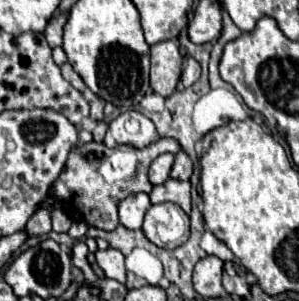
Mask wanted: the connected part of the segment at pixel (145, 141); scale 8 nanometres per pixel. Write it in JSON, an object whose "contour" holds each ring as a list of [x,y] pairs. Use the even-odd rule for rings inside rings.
{"contour":[[[125,111],[117,119],[109,123],[109,131],[105,135],[107,147],[117,145],[131,145],[137,149],[149,147],[153,141],[159,139],[155,125],[139,111]]]}

